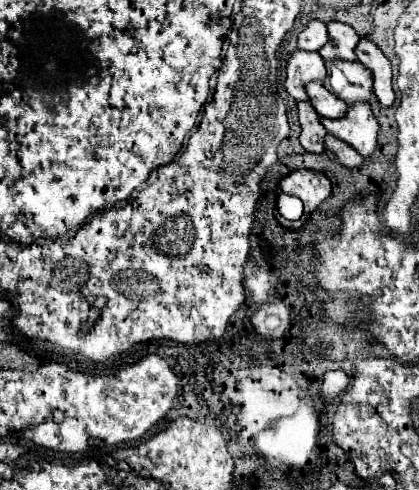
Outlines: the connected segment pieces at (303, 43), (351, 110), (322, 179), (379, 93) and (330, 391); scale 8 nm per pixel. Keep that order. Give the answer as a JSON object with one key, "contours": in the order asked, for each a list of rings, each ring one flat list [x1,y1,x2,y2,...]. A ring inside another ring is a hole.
{"contours":[[[310,20,310,24,298,34,300,50,320,50,328,40,326,24,322,20]],[[352,102,342,118,320,118,320,122,330,134,354,146,364,158,374,152,380,126,368,102]],[[294,170,290,172,280,184,278,188,284,194,290,196,298,196,304,202,304,214,310,214,318,204,324,202,324,198,330,196,330,180,322,174,322,172,314,172,314,170]],[[360,38,358,46,356,46,356,56,374,74,374,94,376,94,378,102,382,106,392,106,394,104,394,90,392,90,392,66,390,66,390,60,368,38]],[[332,370,332,372,326,372,324,374,324,382,320,386,320,396,322,396,322,402,324,404,330,404,334,397,338,394,342,394,348,386,348,378,342,370]]]}

